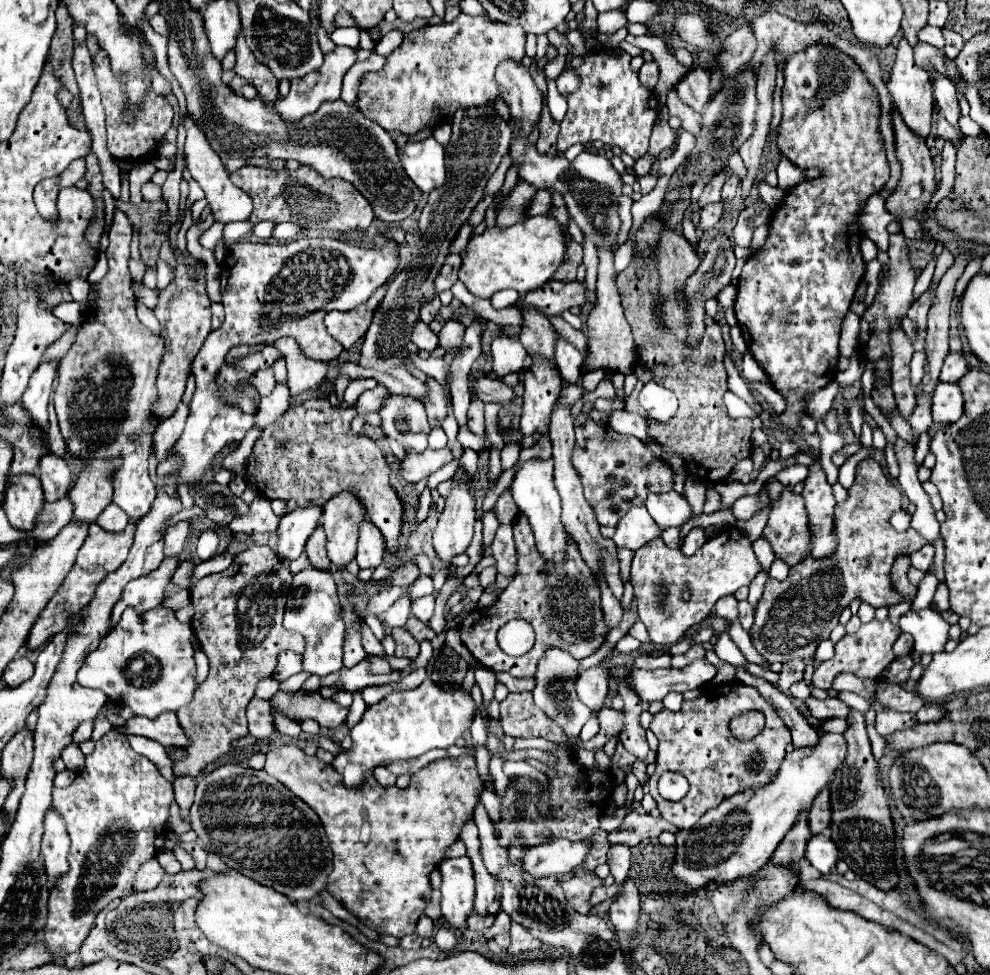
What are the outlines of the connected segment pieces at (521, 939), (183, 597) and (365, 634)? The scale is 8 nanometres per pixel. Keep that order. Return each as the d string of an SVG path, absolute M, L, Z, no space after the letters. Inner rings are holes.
M512 922L512 928L510 928L510 936L512 936L512 944L508 948L508 954L510 956L518 956L518 954L524 954L524 952L530 952L530 950L540 950L542 944L540 940L532 938L532 934L524 928L520 928L520 924Z
M168 584L162 604L166 604L166 606L168 606L168 608L172 608L172 610L178 610L178 608L184 608L184 606L188 606L188 602L190 602L188 590L174 588L174 584Z
M362 624L362 646L368 654L376 654L376 656L382 656L384 654L384 648L380 644L380 640L372 634L372 630L368 628L368 624Z

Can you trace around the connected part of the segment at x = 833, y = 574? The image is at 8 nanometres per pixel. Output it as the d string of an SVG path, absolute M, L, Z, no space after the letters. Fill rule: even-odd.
M872 458L862 460L856 466L856 480L848 488L848 498L844 502L836 504L836 508L834 508L834 536L838 540L836 552L826 558L814 558L808 550L806 556L798 564L790 566L790 576L784 582L774 580L774 578L768 578L768 582L766 582L764 594L756 608L756 622L750 628L750 638L752 638L754 648L768 662L788 662L794 658L802 658L802 660L812 658L818 644L822 640L826 640L828 634L838 624L838 616L850 604L850 600L862 600L874 608L880 608L880 606L890 608L898 602L912 602L910 596L904 596L902 592L898 592L894 588L894 584L890 580L890 570L892 570L894 560L900 554L922 548L926 544L926 540L920 538L920 534L912 528L900 534L890 526L890 516L894 512L898 512L900 508L902 508L902 494L890 482L890 478L884 474L880 462L876 462Z

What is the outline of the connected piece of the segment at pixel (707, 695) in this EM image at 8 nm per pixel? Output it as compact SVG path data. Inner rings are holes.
M738 680L712 686L694 700L684 700L678 712L668 708L660 710L652 716L650 730L660 740L656 772L648 780L650 794L658 802L662 818L682 830L692 828L692 824L696 824L708 808L714 808L720 800L732 796L734 792L744 792L744 788L752 788L754 784L768 784L786 754L786 746L790 744L790 732L778 718L772 704L768 704L756 688L740 684ZM746 710L764 712L766 726L750 742L740 742L732 736L728 722L732 716ZM664 772L678 772L690 782L690 790L682 800L670 802L660 796L656 784Z

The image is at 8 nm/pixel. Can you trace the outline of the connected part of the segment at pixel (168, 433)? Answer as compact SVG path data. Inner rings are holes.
M180 402L176 412L156 428L154 446L156 446L158 460L162 460L168 452L168 448L172 448L172 444L180 438L180 432L184 430L184 424L186 424L186 418L188 418L188 404Z

